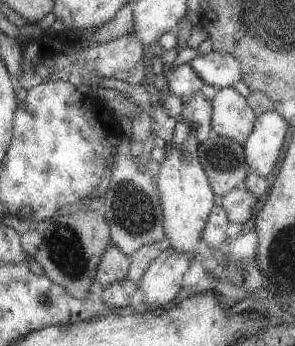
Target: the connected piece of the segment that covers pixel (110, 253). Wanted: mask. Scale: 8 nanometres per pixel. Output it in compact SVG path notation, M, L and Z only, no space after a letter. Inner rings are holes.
M109 245L98 264L94 283L102 284L106 288L115 281L127 279L130 264L130 255L124 254L116 246Z

